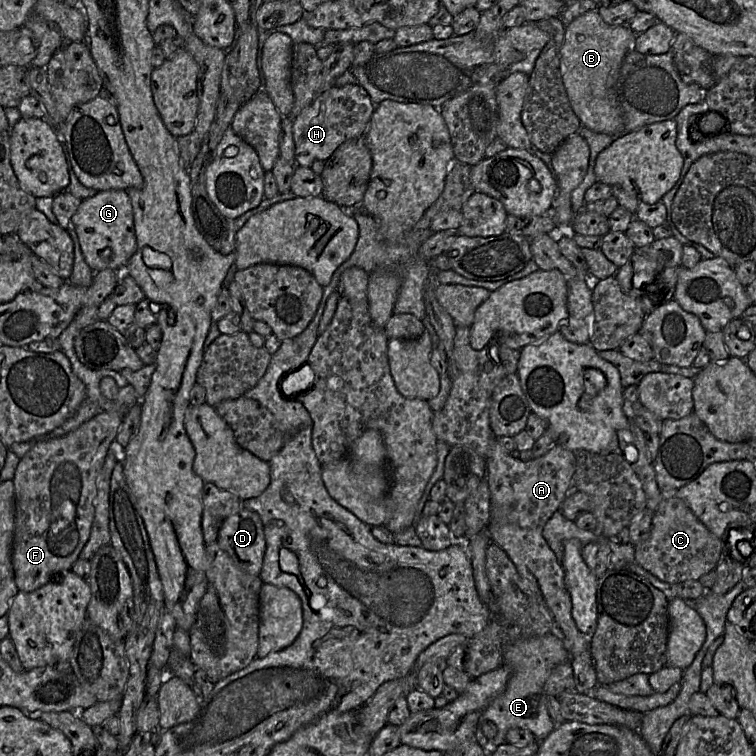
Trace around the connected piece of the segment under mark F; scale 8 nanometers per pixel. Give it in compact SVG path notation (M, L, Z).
M101 412L76 430L60 438L36 443L20 459L13 478L15 492L15 529L12 546L14 580L19 591L31 592L51 581L55 573L71 570L89 539L94 519L96 479L105 458L116 445L115 438L123 422L118 413Z

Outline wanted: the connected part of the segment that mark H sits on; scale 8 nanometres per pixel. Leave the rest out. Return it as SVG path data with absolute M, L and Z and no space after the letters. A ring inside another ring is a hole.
M359 84L332 86L293 119L295 162L311 168L315 161L326 161L345 141L364 136L375 104Z

